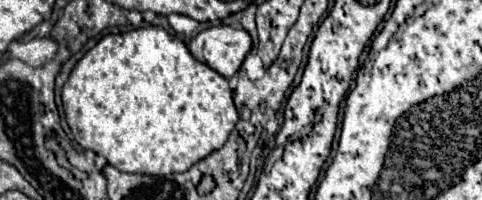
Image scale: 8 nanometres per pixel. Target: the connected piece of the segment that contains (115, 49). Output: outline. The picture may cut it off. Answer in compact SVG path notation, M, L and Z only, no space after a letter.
M161 26L103 36L71 70L63 86L63 110L75 142L85 150L103 154L121 172L153 176L187 172L193 164L219 150L239 120L229 82L195 60L187 46Z

